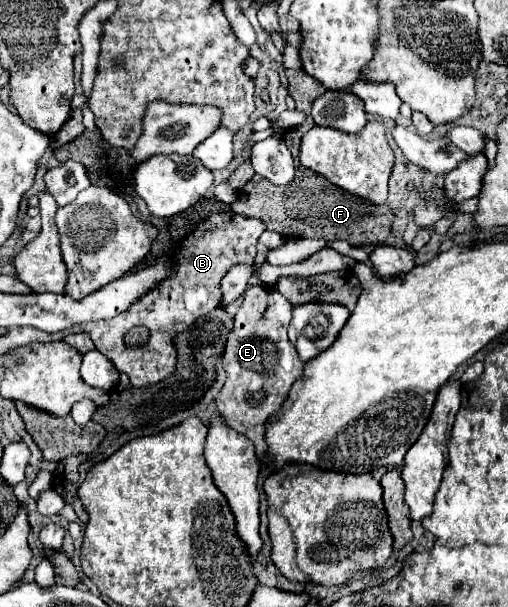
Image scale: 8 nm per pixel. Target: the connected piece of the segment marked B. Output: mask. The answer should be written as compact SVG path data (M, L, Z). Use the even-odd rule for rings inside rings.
M233 212L213 214L209 220L199 224L195 232L191 232L177 252L179 268L167 278L157 290L143 296L137 304L125 310L121 316L115 316L107 322L87 322L81 324L81 330L91 334L95 348L105 355L119 372L127 374L131 384L141 388L149 384L157 384L163 378L171 376L175 370L175 348L173 336L183 332L189 324L193 324L201 314L217 308L221 300L221 278L229 272L233 264L255 264L257 242L265 226L257 218L245 218ZM133 326L147 326L151 332L149 344L145 348L125 348L123 336L125 330Z

